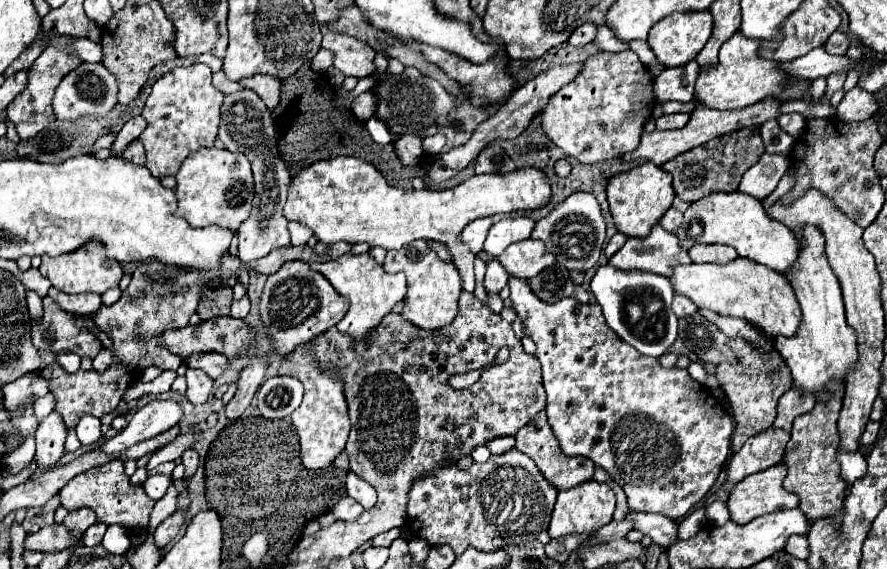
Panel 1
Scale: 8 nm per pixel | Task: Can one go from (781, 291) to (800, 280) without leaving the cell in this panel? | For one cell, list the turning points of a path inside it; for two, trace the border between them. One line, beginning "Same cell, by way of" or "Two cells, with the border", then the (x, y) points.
Two cells, with the border (773, 339), (778, 336), (793, 337), (801, 322), (801, 308), (797, 301), (797, 296), (785, 275)

